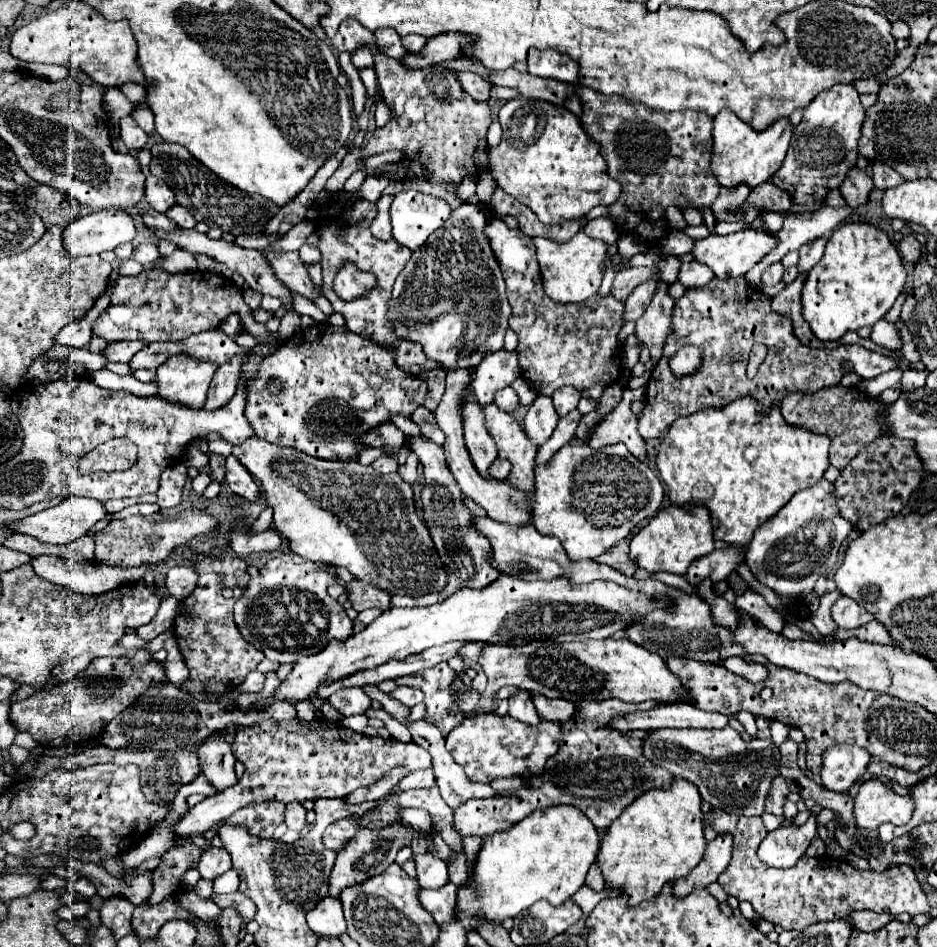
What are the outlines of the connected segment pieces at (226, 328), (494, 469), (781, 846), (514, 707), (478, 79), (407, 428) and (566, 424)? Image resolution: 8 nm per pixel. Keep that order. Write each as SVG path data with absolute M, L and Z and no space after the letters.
M236 313L230 315L221 325L221 329L230 337L234 337L240 327L240 319Z
M496 459L490 467L488 467L488 475L490 477L494 477L494 479L506 479L508 477L508 473L510 473L510 463L506 461L506 459Z
M814 805L810 819L802 827L784 825L766 835L766 839L758 847L758 857L768 867L788 869L798 863L798 859L806 853L810 841L816 837L816 815L822 807Z
M518 691L508 699L508 715L524 725L538 725L540 717L536 715L536 709L532 705L528 691Z
M458 71L458 79L460 79L460 85L464 87L464 91L472 99L476 99L476 101L488 101L490 99L492 85L482 75L470 73L470 71Z
M393 415L391 419L400 430L404 432L405 435L420 435L420 428L410 419L402 415Z
M574 409L570 411L566 417L560 417L556 431L552 433L552 439L548 439L548 443L544 443L544 447L538 449L536 453L536 465L542 465L546 459L550 459L550 455L554 451L558 451L562 445L570 443L572 439L572 431L576 431L576 423L580 421L580 413Z

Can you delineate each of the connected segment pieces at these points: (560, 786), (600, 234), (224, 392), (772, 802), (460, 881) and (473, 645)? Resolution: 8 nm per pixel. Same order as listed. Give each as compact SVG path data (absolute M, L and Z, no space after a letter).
M618 699L606 701L578 701L576 715L560 723L560 749L552 755L540 775L524 779L524 787L512 789L506 795L494 795L488 799L470 799L464 807L454 811L456 831L466 835L492 835L500 829L508 829L530 811L550 807L550 805L574 805L588 815L596 829L604 831L628 805L632 805L644 791L668 789L674 781L666 769L660 769L650 759L644 757L644 743L628 737L622 731L610 727L610 721L624 713L634 713L642 709L654 709L654 701L644 701L640 705L624 703Z
M598 217L598 219L592 219L586 227L584 227L584 233L590 235L592 239L602 239L604 243L612 245L616 239L618 239L618 231L616 231L616 225L608 219L608 217Z
M236 357L232 359L232 363L226 363L224 367L220 367L214 373L214 379L210 383L210 391L208 391L208 399L204 403L204 411L216 411L220 407L224 407L232 395L236 393L236 383L238 383L238 375L240 375L240 363L242 359Z
M780 775L774 777L772 785L770 785L770 791L768 791L766 799L764 799L764 811L772 813L772 815L780 815L786 795L788 795L788 783Z
M460 853L456 857L456 863L448 863L448 871L450 871L450 881L456 883L458 887L462 887L466 883L466 877L468 877L468 867L466 867L466 861L464 861L464 853Z
M466 641L466 643L462 643L462 647L460 647L460 651L458 651L458 657L464 659L464 661L478 663L478 659L482 657L484 647L486 647L486 643L480 643L480 641Z

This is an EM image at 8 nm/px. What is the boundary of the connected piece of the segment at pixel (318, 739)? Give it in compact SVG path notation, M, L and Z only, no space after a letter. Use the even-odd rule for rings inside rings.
M266 717L252 727L236 727L232 751L246 767L244 775L236 785L222 789L194 805L174 827L174 845L180 847L182 843L188 843L192 833L206 833L218 821L228 819L246 805L256 805L262 801L302 803L328 797L342 799L358 787L370 787L396 765L406 765L410 771L432 765L428 751L420 749L416 743L406 745L394 739L382 739L380 735L356 733L342 723L328 723L324 731L312 731L306 723L310 721L300 717L288 721Z

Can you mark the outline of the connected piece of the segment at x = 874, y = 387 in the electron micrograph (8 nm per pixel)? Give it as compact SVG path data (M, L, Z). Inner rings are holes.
M898 367L898 369L892 369L888 373L882 373L882 375L874 377L874 379L862 381L860 389L866 391L870 397L878 397L882 391L886 391L890 387L896 387L900 383L900 379L902 379L902 369Z

